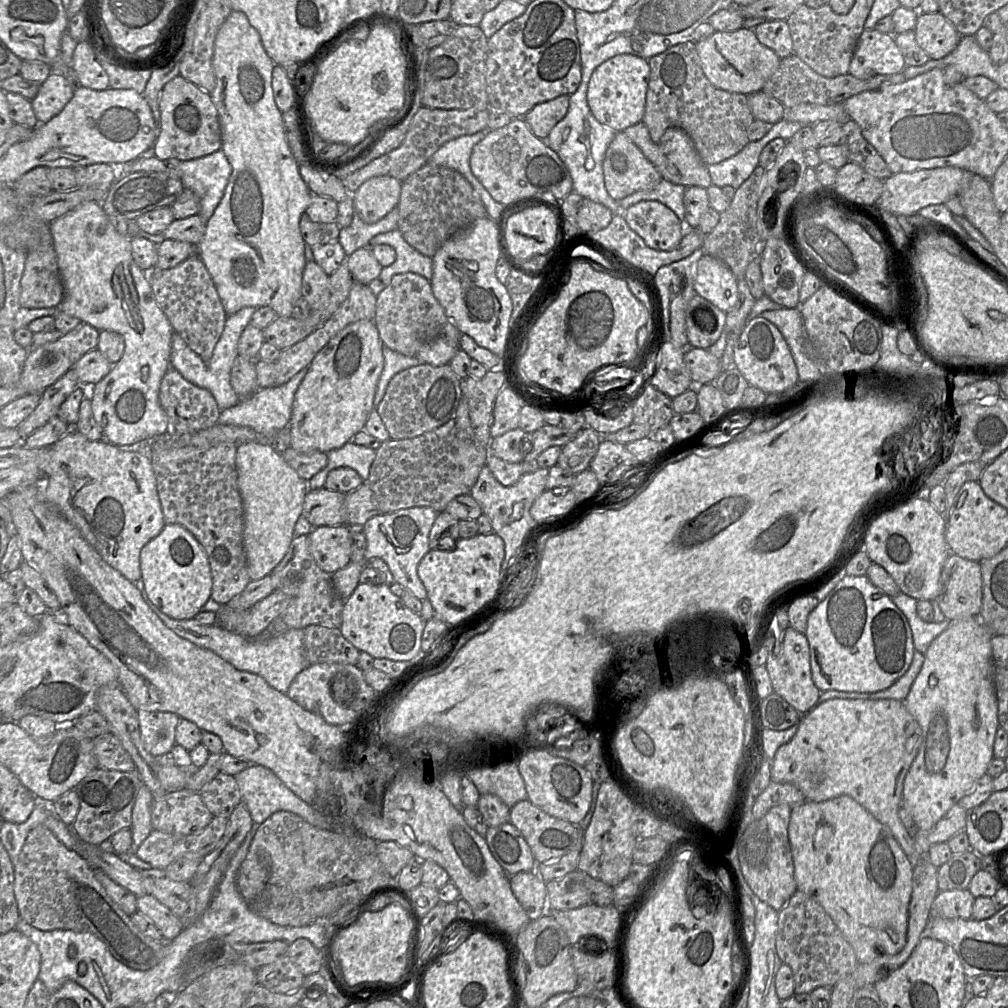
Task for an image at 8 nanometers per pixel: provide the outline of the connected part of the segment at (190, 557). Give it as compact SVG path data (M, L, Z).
M166 524L140 553L141 578L151 602L169 618L191 620L211 598L212 580L205 551L183 526Z

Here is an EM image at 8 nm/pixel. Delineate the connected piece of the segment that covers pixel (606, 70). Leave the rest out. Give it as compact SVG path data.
M619 54L600 64L592 73L587 89L588 106L594 117L616 132L643 120L650 76L648 59Z

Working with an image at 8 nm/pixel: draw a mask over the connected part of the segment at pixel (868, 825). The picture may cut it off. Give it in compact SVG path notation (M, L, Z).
M842 795L823 802L805 801L793 807L788 825L797 889L817 901L852 946L858 963L899 953L907 941L908 907L914 864L890 829L852 797Z

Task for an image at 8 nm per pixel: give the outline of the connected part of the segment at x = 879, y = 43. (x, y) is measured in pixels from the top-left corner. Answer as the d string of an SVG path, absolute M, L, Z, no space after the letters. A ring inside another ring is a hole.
M864 30L851 60L849 73L859 79L868 79L876 75L897 74L905 67L894 35Z

